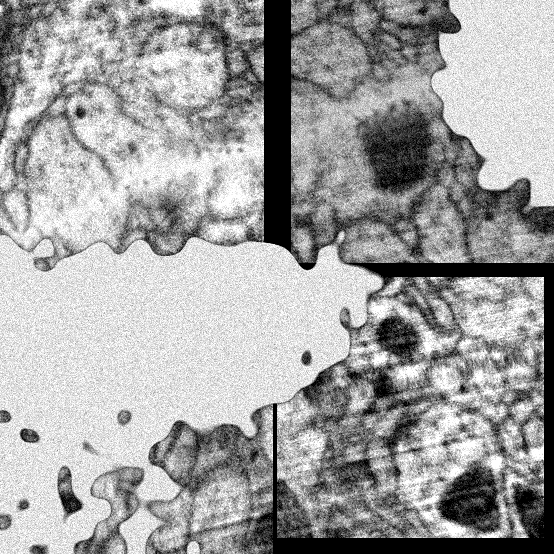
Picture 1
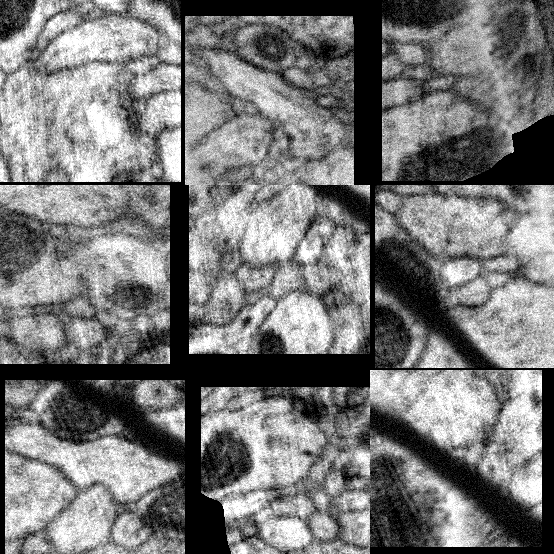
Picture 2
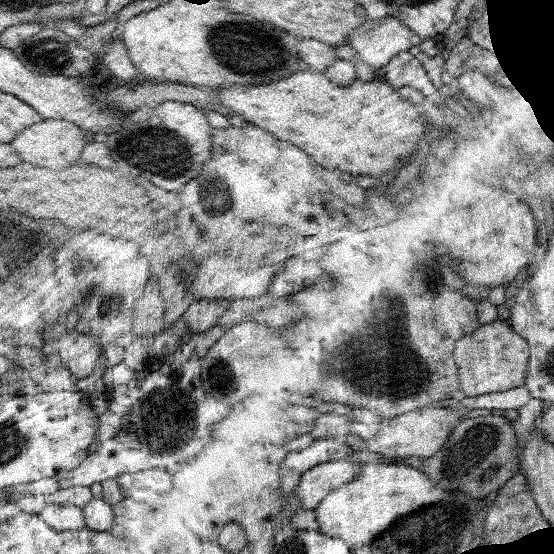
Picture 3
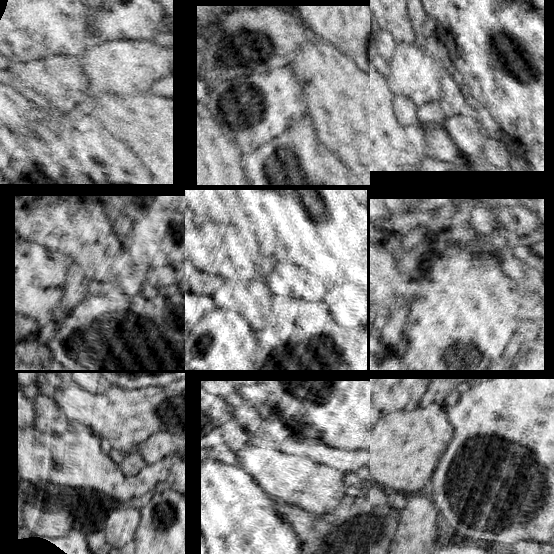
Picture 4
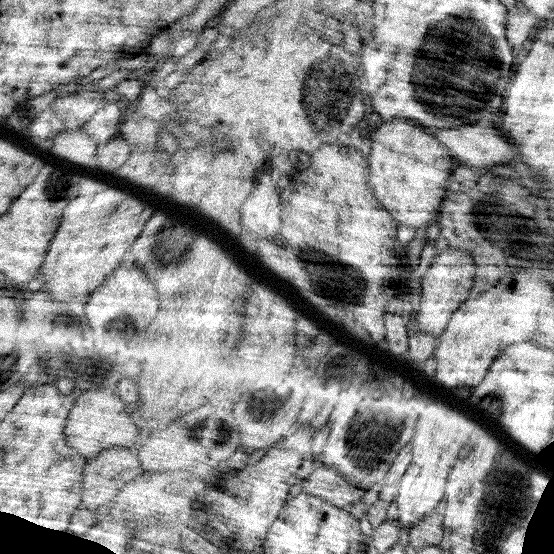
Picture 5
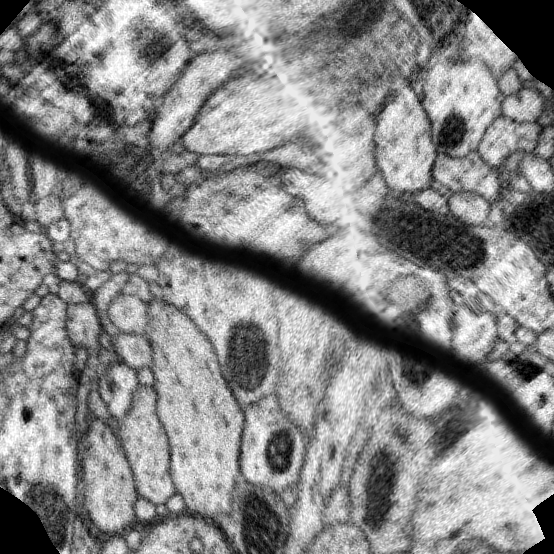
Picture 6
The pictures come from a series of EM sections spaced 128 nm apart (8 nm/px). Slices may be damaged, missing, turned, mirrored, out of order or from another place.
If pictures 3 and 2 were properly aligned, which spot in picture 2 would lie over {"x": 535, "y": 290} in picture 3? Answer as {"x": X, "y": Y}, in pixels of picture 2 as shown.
{"x": 492, "y": 449}

